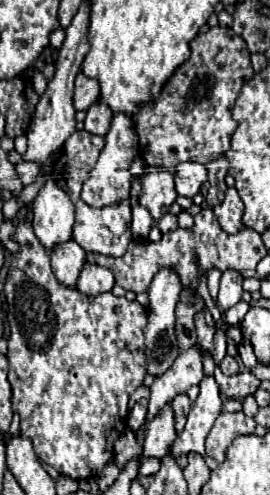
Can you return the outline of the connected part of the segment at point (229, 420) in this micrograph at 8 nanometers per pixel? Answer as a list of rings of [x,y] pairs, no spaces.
[[[222,412],[206,438],[206,454],[216,462],[224,462],[226,450],[232,444],[232,440],[240,434],[252,434],[254,426],[254,418],[246,418],[244,412]]]

